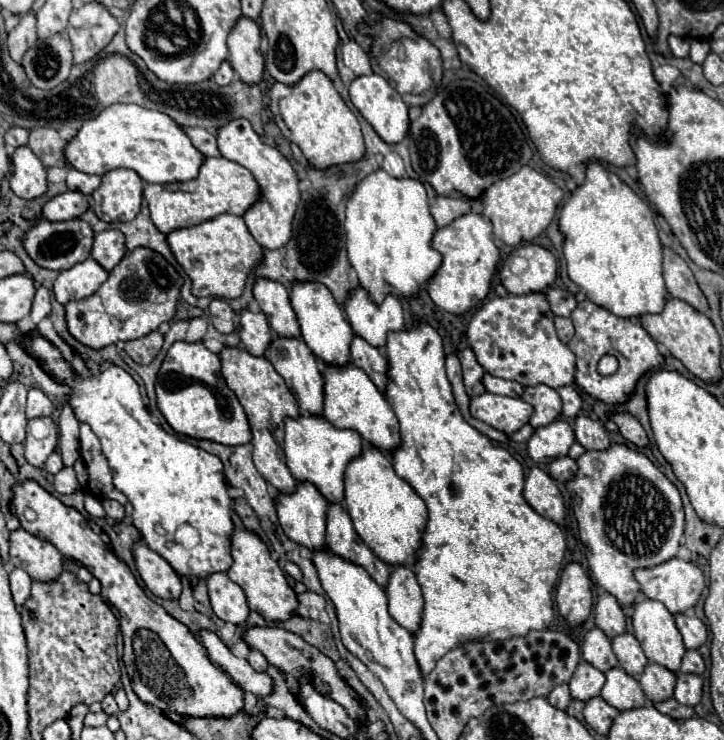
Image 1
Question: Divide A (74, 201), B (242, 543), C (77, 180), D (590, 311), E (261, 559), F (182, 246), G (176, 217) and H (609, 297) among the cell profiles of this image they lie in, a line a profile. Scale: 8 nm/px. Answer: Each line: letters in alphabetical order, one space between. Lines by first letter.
A
B E
C
D
F
G
H

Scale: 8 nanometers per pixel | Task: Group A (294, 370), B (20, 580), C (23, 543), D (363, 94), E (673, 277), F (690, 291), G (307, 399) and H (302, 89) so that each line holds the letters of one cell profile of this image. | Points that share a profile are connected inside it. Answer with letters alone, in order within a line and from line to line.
A G
B
C
D
E F
H

